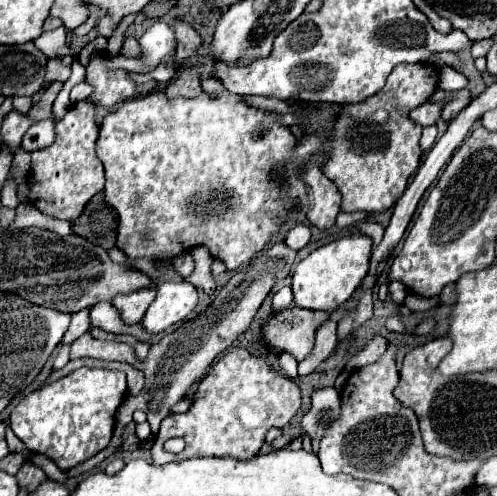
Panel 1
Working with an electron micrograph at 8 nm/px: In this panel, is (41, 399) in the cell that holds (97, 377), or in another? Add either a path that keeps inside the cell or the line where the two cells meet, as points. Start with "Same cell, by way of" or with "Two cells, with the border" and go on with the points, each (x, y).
Same cell, by way of (76, 399), (53, 404), (43, 401)

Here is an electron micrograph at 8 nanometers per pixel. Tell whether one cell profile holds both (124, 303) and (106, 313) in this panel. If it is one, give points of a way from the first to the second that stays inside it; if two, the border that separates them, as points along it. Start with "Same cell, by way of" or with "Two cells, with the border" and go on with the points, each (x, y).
Two cells, with the border (112, 303), (114, 305), (114, 308), (116, 308), (116, 310), (119, 312), (120, 318), (124, 321), (124, 324), (127, 324), (128, 326), (141, 324)

